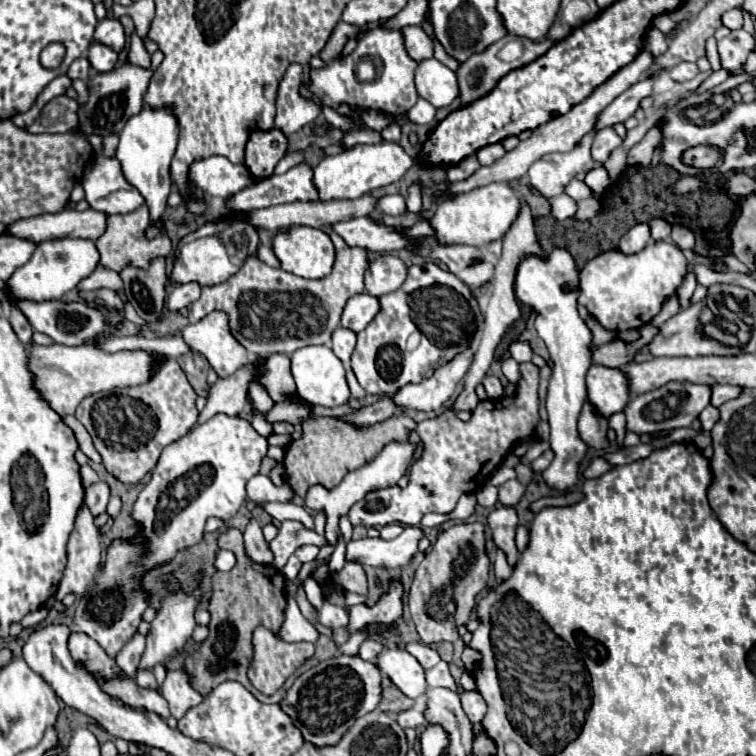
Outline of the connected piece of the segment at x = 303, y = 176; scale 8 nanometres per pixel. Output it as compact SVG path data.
M305 161L283 175L271 175L269 179L241 189L225 201L225 207L251 211L291 201L319 201L317 187L313 185L313 169Z

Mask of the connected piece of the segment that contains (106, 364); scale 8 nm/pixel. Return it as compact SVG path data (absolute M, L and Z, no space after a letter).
M31 345L27 349L27 357L29 357L29 371L33 375L33 387L41 393L43 401L49 403L49 407L65 417L65 415L73 415L77 405L99 391L109 391L115 387L133 387L133 385L141 385L145 381L151 379L153 371L155 371L155 359L153 355L145 353L145 351L121 351L121 353L105 353L99 351L91 345L85 347L61 347L61 345L49 345L49 347L41 347L41 345Z

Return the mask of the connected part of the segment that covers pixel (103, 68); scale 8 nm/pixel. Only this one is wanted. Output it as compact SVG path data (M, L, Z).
M93 43L93 45L89 47L89 63L91 63L91 67L93 67L95 71L99 71L99 73L109 73L109 71L113 71L117 59L119 59L119 55L117 55L113 49L105 47L105 45Z

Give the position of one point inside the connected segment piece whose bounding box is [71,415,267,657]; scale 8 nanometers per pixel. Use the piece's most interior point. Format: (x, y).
(202, 475)

